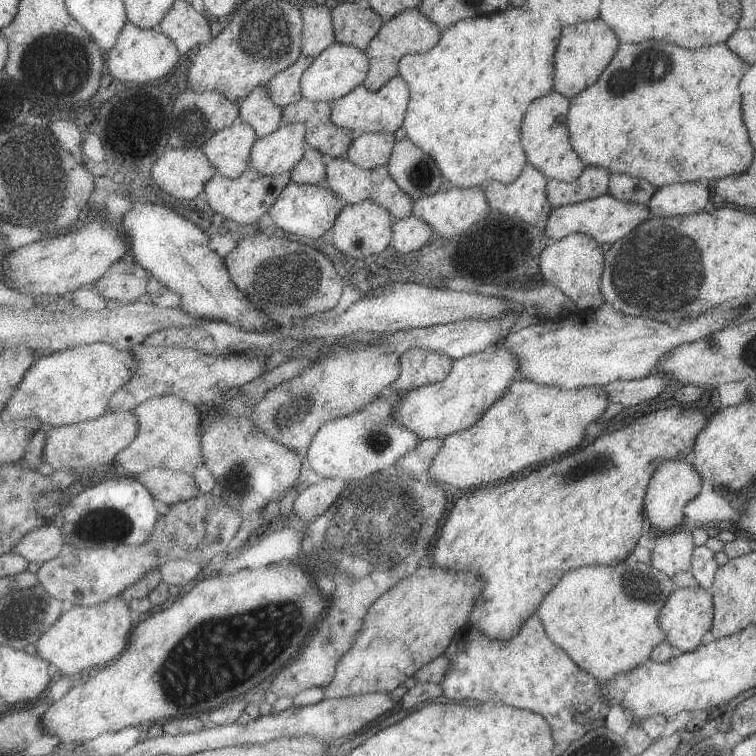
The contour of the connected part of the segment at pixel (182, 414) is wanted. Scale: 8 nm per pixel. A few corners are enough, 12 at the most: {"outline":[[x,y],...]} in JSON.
{"outline":[[161,395],[138,405],[139,434],[114,458],[138,478],[205,463],[192,402]]}

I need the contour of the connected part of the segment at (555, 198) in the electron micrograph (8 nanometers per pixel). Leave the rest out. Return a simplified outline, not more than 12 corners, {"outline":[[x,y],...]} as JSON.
{"outline":[[587,165],[572,181],[547,179],[551,208],[607,195],[609,171]]}

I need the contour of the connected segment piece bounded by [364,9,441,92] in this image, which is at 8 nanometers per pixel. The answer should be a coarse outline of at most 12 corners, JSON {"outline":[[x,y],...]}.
{"outline":[[420,9],[384,21],[365,50],[364,85],[381,90],[404,56],[433,50],[440,29]]}

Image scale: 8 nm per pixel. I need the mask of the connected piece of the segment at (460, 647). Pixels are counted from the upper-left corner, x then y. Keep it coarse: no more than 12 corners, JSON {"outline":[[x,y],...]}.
{"outline":[[535,611],[505,640],[467,621],[443,700],[537,713],[555,744],[604,726],[601,682]]}

